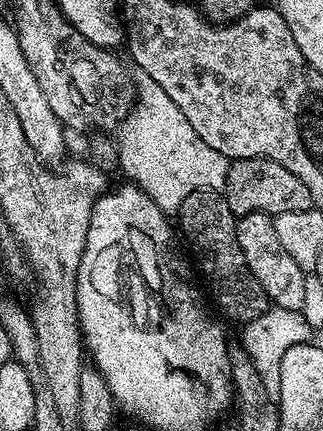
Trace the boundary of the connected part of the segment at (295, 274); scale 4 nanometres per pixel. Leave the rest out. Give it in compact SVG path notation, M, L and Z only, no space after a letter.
M254 212L238 217L235 221L237 242L253 278L257 278L265 290L268 301L276 308L300 312L305 302L305 273L297 262L285 251L285 246L277 239L277 230L273 230L273 219L263 212Z

